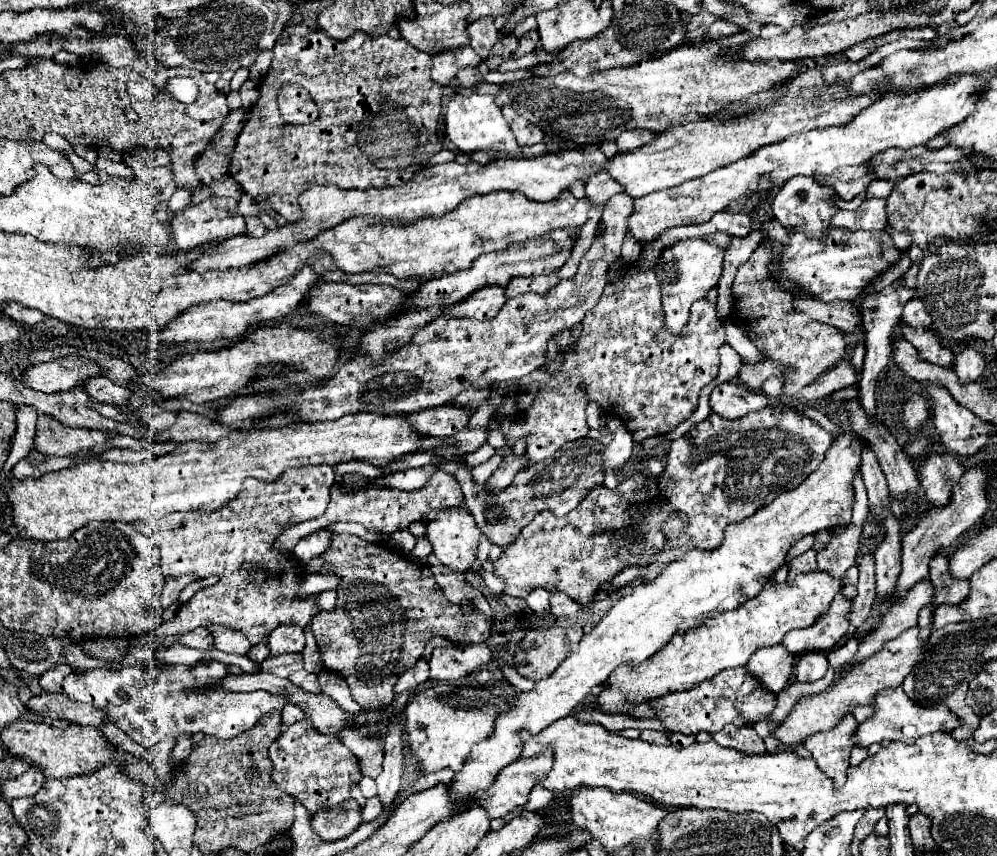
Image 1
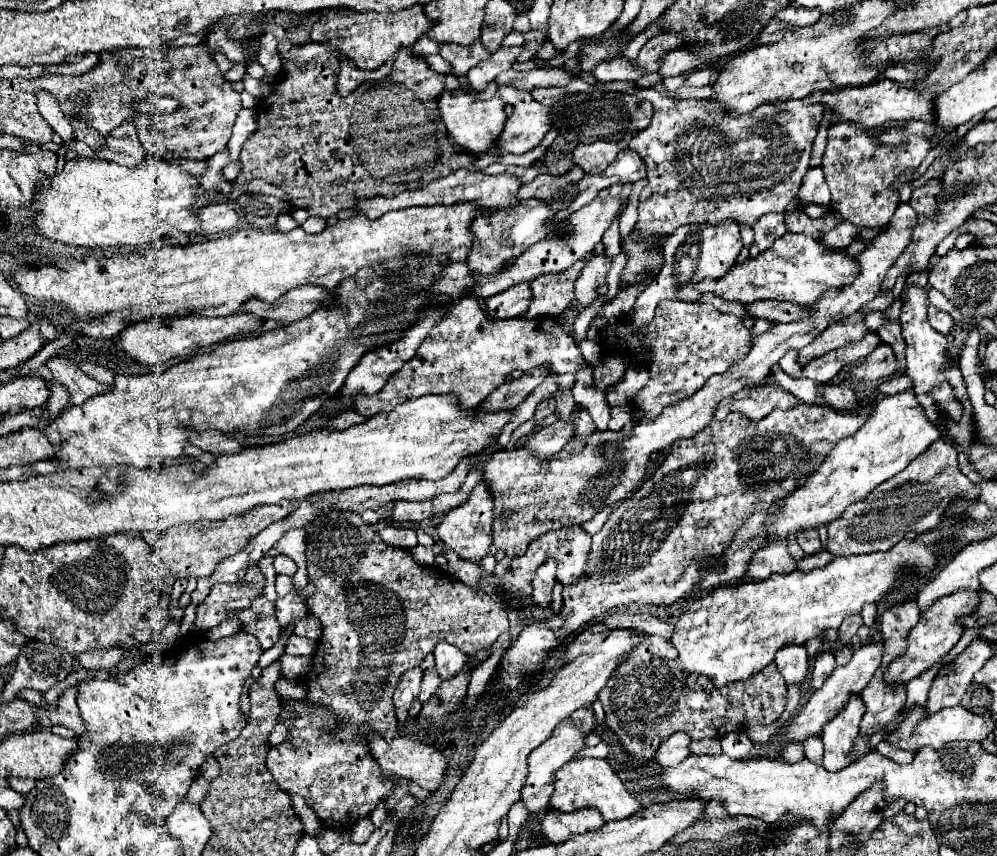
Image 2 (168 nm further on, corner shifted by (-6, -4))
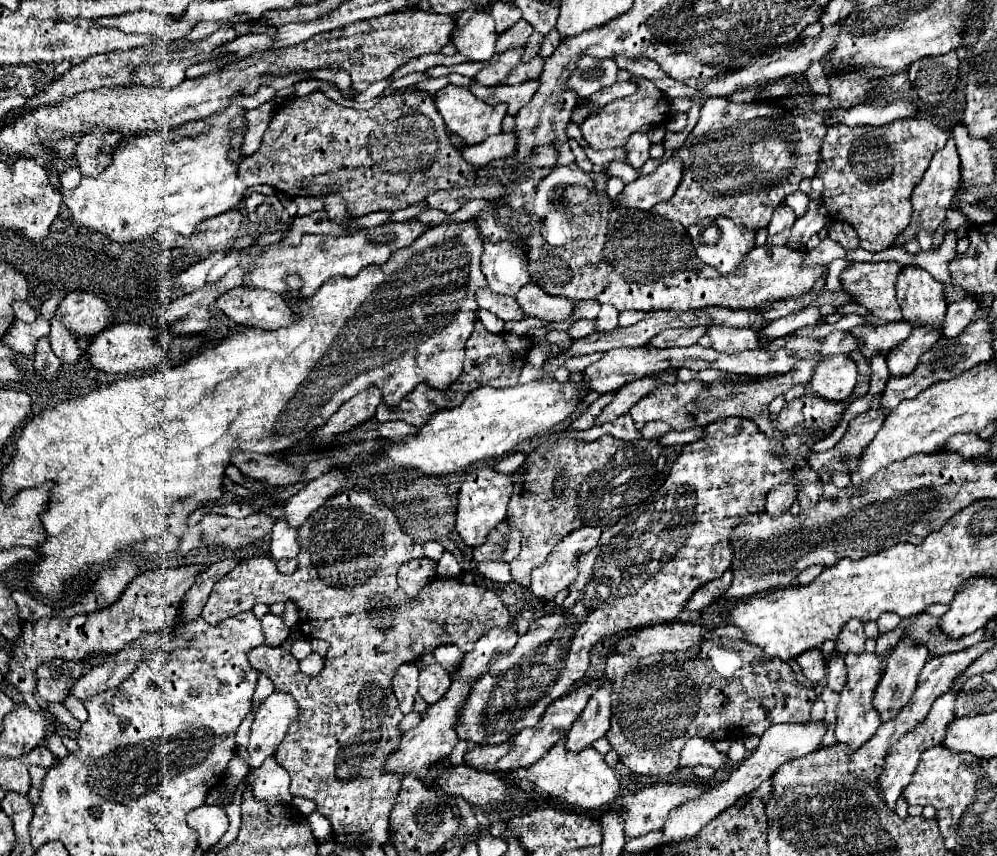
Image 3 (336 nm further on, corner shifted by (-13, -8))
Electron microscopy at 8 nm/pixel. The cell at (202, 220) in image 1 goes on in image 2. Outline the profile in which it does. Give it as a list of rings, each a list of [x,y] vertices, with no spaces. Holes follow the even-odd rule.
[[[213,203],[197,210],[202,234],[209,236],[232,231],[237,227],[238,215],[227,203]]]

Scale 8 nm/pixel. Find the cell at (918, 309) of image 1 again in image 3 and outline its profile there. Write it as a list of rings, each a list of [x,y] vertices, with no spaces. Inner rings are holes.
[[[967,297],[967,299],[961,299],[957,303],[951,303],[947,307],[947,315],[945,315],[945,321],[943,321],[945,335],[947,337],[959,335],[975,319],[979,309],[981,309],[981,305],[973,297]]]

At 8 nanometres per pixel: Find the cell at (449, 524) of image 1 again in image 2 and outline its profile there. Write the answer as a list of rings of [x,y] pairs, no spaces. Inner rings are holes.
[[[478,483],[468,499],[442,519],[438,525],[438,537],[464,561],[480,563],[488,555],[492,545],[492,495],[488,495],[488,487],[484,487],[484,483]]]

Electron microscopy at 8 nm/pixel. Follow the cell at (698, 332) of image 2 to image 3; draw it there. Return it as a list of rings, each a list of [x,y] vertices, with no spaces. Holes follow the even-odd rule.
[[[709,327],[707,335],[713,339],[713,349],[721,353],[737,353],[745,349],[757,349],[757,333],[751,329]]]

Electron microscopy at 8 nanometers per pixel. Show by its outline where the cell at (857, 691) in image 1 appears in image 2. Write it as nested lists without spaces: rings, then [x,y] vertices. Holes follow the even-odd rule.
[[[960,591],[956,595],[950,595],[948,599],[938,599],[928,611],[924,611],[920,617],[920,623],[906,637],[906,643],[908,643],[906,653],[896,657],[888,665],[888,669],[884,671],[886,683],[892,687],[906,685],[914,677],[920,677],[924,671],[928,671],[934,663],[944,659],[962,635],[962,625],[960,625],[958,617],[964,613],[972,613],[972,607],[976,607],[976,593],[974,591]]]

